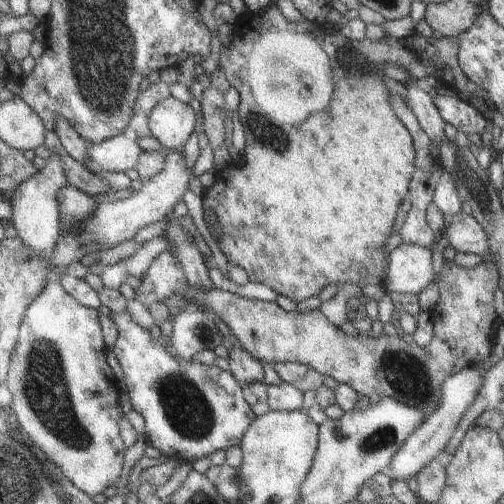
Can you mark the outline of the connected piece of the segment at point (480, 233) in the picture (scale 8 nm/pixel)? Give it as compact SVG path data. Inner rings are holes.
M464 211L449 221L444 233L447 234L450 245L457 251L472 254L484 254L489 251L490 237L486 229L474 216Z

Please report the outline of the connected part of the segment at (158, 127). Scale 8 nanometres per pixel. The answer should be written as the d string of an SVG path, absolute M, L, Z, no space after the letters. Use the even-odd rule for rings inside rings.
M174 95L162 100L149 118L153 136L172 151L184 148L198 128L198 114L194 108Z

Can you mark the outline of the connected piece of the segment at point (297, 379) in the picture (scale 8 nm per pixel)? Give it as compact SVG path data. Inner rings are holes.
M302 362L275 363L274 368L284 382L292 383L304 392L314 390L319 393L324 388L324 375L316 368Z

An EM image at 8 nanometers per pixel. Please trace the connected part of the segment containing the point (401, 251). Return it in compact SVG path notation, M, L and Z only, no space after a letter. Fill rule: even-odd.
M402 243L397 246L390 255L391 267L388 268L388 278L386 278L389 293L420 294L430 282L435 282L436 276L439 275L433 266L434 257L435 249L410 243Z

